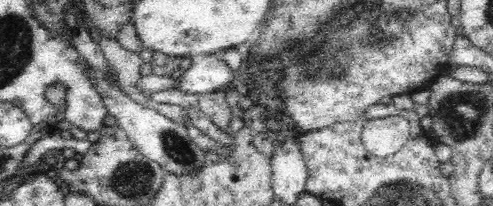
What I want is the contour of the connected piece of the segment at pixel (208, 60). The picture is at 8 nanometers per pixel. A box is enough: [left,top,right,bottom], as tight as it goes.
[175,55,233,96]

